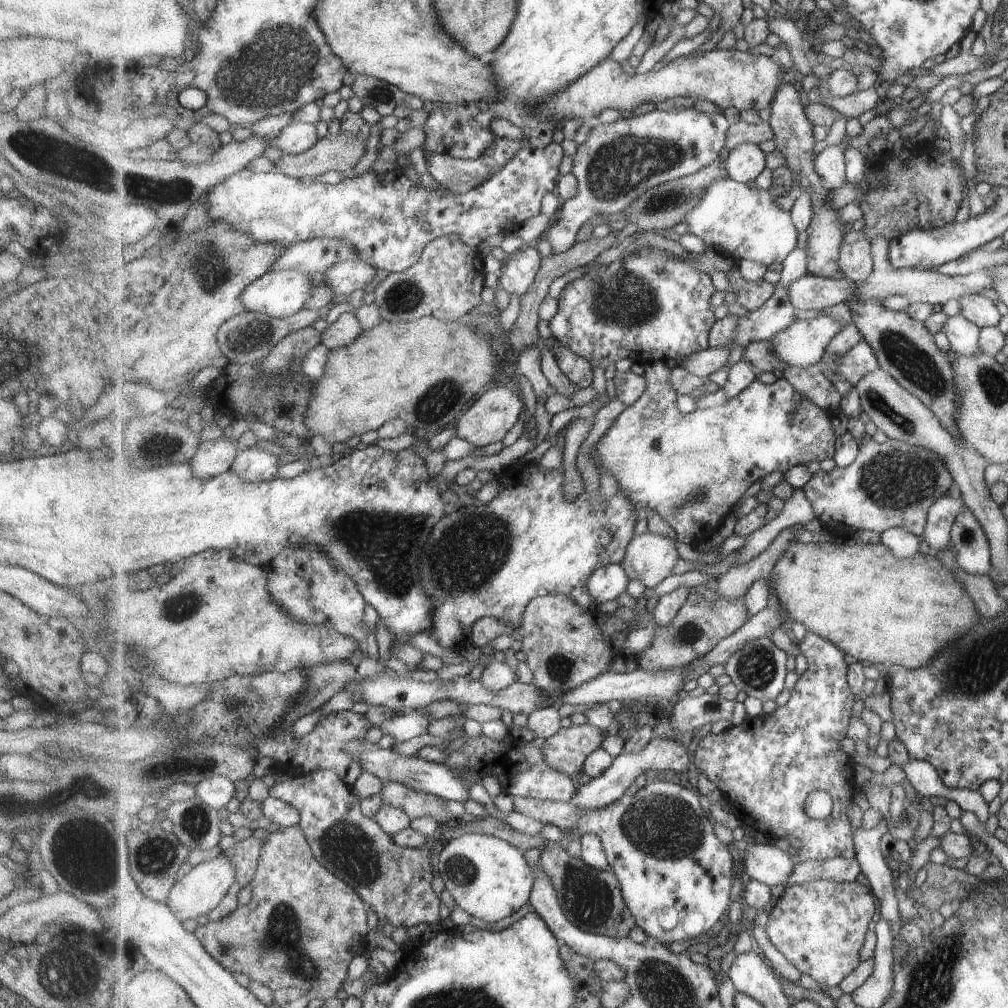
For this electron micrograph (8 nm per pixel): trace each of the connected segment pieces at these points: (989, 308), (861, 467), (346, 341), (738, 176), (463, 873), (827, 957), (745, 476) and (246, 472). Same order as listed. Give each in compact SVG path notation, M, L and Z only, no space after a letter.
M982 294L960 297L958 301L962 306L962 314L974 324L980 326L981 329L998 327L1003 319L1000 308L996 306L997 302Z
M869 432L860 441L860 449L856 460L847 467L835 467L833 471L819 469L804 486L808 498L814 505L817 518L822 526L830 530L840 530L848 526L852 530L874 530L882 535L891 528L900 527L911 530L918 536L927 531L929 512L936 500L950 494L949 490L956 484L949 465L938 456L924 447L917 447L890 439L880 444Z
M344 313L331 319L330 326L323 333L323 342L331 352L356 342L366 332L357 313Z
M744 143L729 153L727 167L732 179L738 182L754 182L766 170L766 152L758 143Z
M466 833L448 843L441 852L439 874L457 905L471 916L494 924L531 902L537 876L525 852L494 835Z
M820 879L783 888L770 918L766 931L776 948L802 973L834 988L860 966L870 924L882 916L880 900L870 887Z
M664 361L646 366L646 392L636 404L628 406L616 418L595 446L592 456L598 473L612 474L617 480L618 492L629 496L638 508L652 508L675 530L681 542L696 548L712 540L712 535L720 531L724 519L734 512L738 500L756 480L764 480L772 472L788 472L794 466L807 466L812 460L821 462L836 456L838 435L833 427L833 412L802 397L784 377L772 384L756 379L739 397L730 399L724 405L686 413L680 410L678 394L671 384L673 370L674 364Z
M254 446L240 452L231 470L254 483L274 480L277 478L276 474L280 472L280 466L284 465L280 464L280 458L286 460L286 455L280 456L270 450Z

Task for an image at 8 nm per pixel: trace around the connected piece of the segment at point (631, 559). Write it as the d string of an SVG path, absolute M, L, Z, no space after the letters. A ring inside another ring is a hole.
M646 532L633 538L623 562L632 580L639 580L646 588L656 588L670 578L680 562L676 544L655 533Z

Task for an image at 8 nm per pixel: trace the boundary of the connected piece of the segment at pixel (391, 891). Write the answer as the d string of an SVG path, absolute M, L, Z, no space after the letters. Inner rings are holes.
M325 770L325 771L316 771L315 773L308 774L298 774L292 776L287 781L283 783L277 783L271 788L272 796L277 799L286 801L287 803L293 804L298 810L300 810L302 817L301 825L305 829L305 833L309 837L309 843L313 845L313 851L315 852L317 859L321 861L323 865L326 865L326 868L329 868L332 872L337 873L339 877L342 877L342 880L349 881L351 885L363 896L363 899L366 901L366 904L371 907L374 912L376 912L379 917L378 928L382 930L384 924L391 923L395 928L402 928L405 926L407 928L412 928L412 926L418 926L418 924L437 924L440 923L440 910L442 910L442 898L436 894L434 890L434 854L432 848L423 847L422 849L416 847L402 847L394 842L394 838L390 836L389 832L386 832L386 829L382 828L382 825L375 818L368 818L364 816L362 812L362 800L356 796L353 792L353 788L346 784L344 778L342 778L336 771Z

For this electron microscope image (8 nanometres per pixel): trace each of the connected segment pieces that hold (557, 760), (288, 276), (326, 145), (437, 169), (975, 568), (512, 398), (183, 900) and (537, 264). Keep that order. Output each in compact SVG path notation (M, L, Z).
M590 722L560 728L544 744L547 760L552 768L578 778L584 772L590 755L604 744L609 735L608 729Z
M297 270L270 271L245 290L248 311L286 318L304 310L312 294L312 278Z
M344 131L338 137L327 135L308 152L299 155L284 154L276 162L273 171L306 182L332 170L345 174L364 158L367 142Z
M500 137L495 145L489 148L489 151L479 159L459 159L452 155L440 153L429 153L428 170L432 176L452 193L463 195L482 186L486 181L492 180L507 164L510 164L514 157L520 152L523 144L516 139Z
M966 507L956 519L953 543L964 570L979 575L989 575L993 571L993 545L989 533L970 507Z
M496 384L495 388L483 392L480 398L470 407L470 410L460 417L456 436L467 440L475 447L496 444L496 442L500 442L508 436L508 432L516 426L516 422L518 422L518 418L524 410L526 410L526 406L520 399L520 394L514 394L504 384Z
M221 854L215 860L196 865L184 876L184 880L186 880L186 886L190 888L190 892L178 892L178 900L169 900L168 904L182 922L188 922L192 918L195 920L202 918L204 914L210 916L211 912L226 898L230 889L237 882L237 865L225 854Z
M537 247L508 254L503 260L505 265L499 275L500 284L508 293L518 295L521 300L535 283L544 259Z

